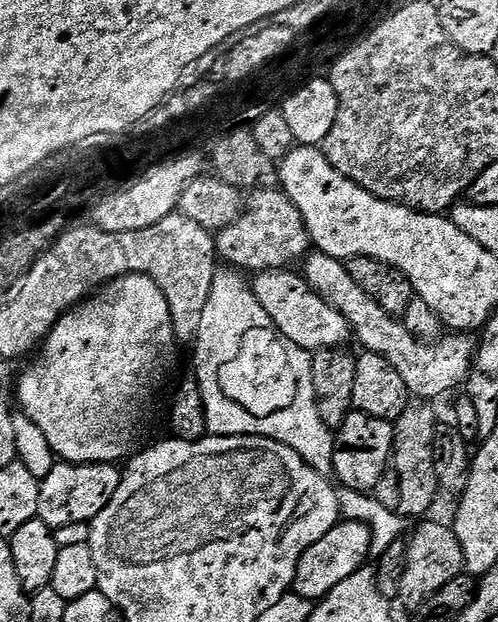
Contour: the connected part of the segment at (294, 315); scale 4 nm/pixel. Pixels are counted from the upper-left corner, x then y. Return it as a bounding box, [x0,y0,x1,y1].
[252,271,352,352]

